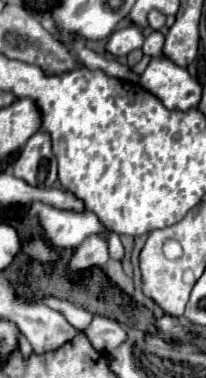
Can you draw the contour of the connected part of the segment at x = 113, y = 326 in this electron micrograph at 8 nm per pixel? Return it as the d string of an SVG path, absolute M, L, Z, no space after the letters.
M95 315L91 325L83 329L83 333L89 337L89 341L97 351L105 351L105 353L115 351L115 347L119 347L127 339L125 329L117 321L99 315Z

